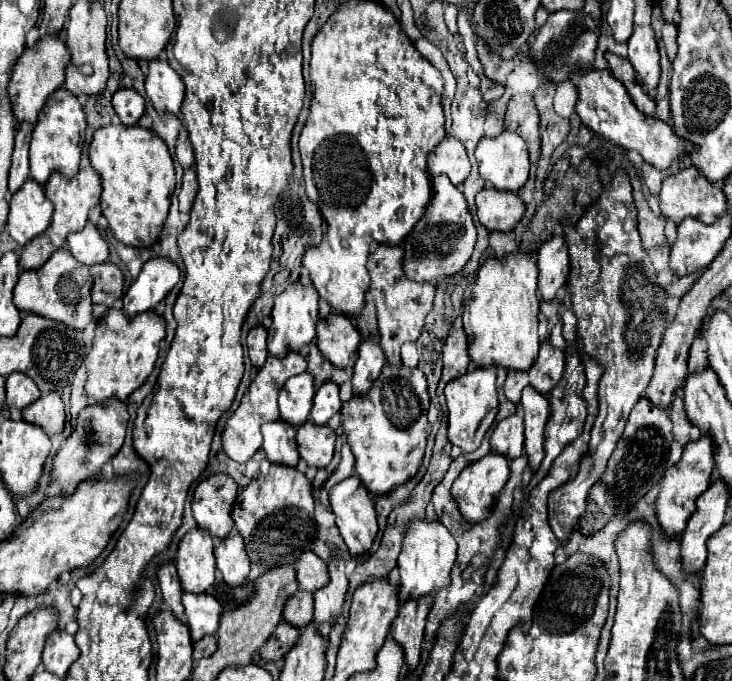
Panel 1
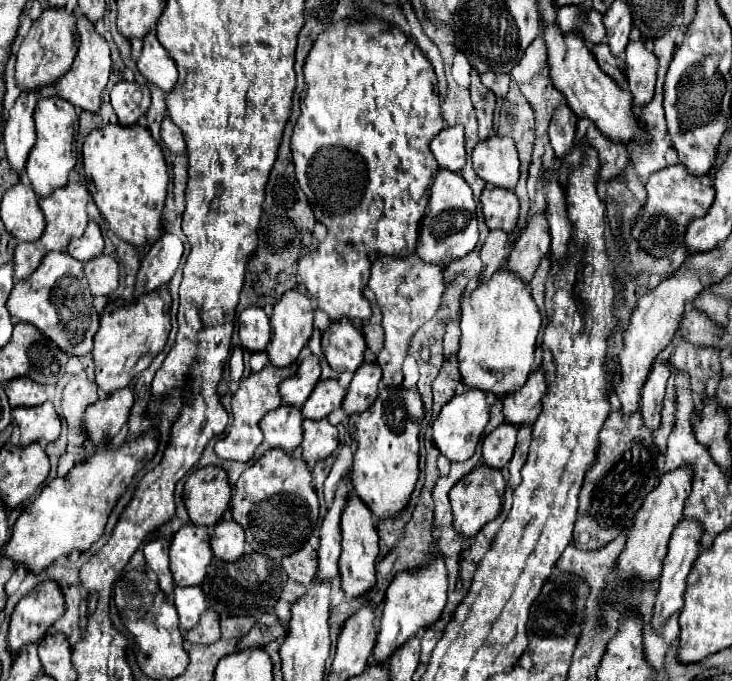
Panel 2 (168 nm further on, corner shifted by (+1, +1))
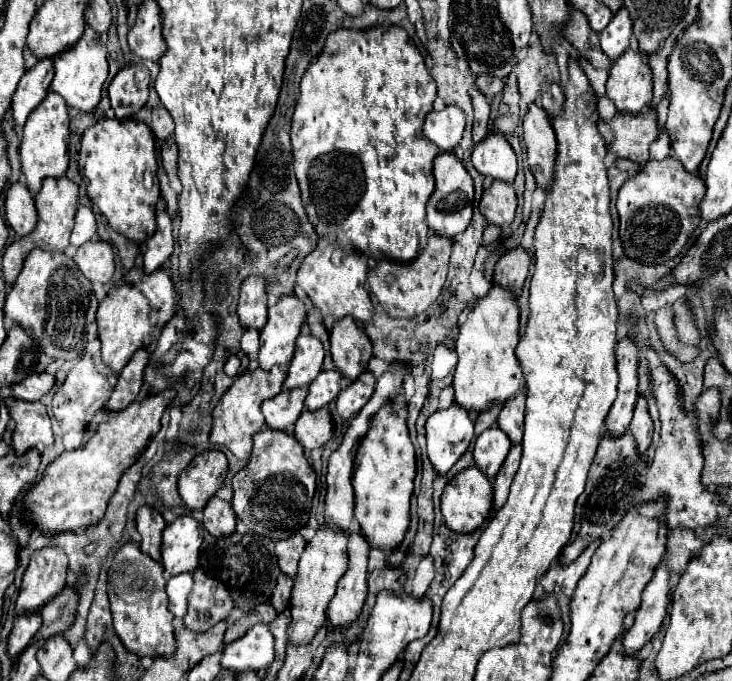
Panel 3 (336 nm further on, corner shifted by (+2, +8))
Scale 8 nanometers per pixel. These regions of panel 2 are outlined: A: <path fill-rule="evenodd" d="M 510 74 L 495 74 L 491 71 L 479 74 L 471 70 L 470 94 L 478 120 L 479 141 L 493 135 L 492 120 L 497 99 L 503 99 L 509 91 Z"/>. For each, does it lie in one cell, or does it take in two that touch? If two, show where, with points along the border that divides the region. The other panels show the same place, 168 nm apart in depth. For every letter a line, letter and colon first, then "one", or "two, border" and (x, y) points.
A: two, border (480, 74), (481, 81), (497, 98)

